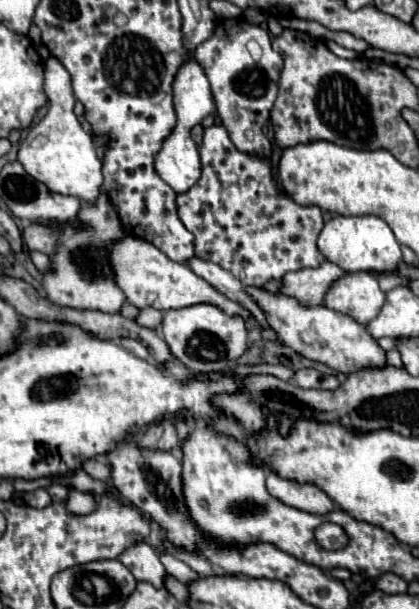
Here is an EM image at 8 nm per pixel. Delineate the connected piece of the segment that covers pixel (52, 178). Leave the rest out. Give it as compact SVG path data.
M53 56L45 60L45 94L51 104L49 112L19 142L17 158L23 164L23 168L35 180L41 180L51 192L69 194L85 202L93 202L99 196L101 184L103 184L101 160L97 158L89 132L83 130L77 116L73 114L75 96L71 88L71 76L65 70L65 66Z

